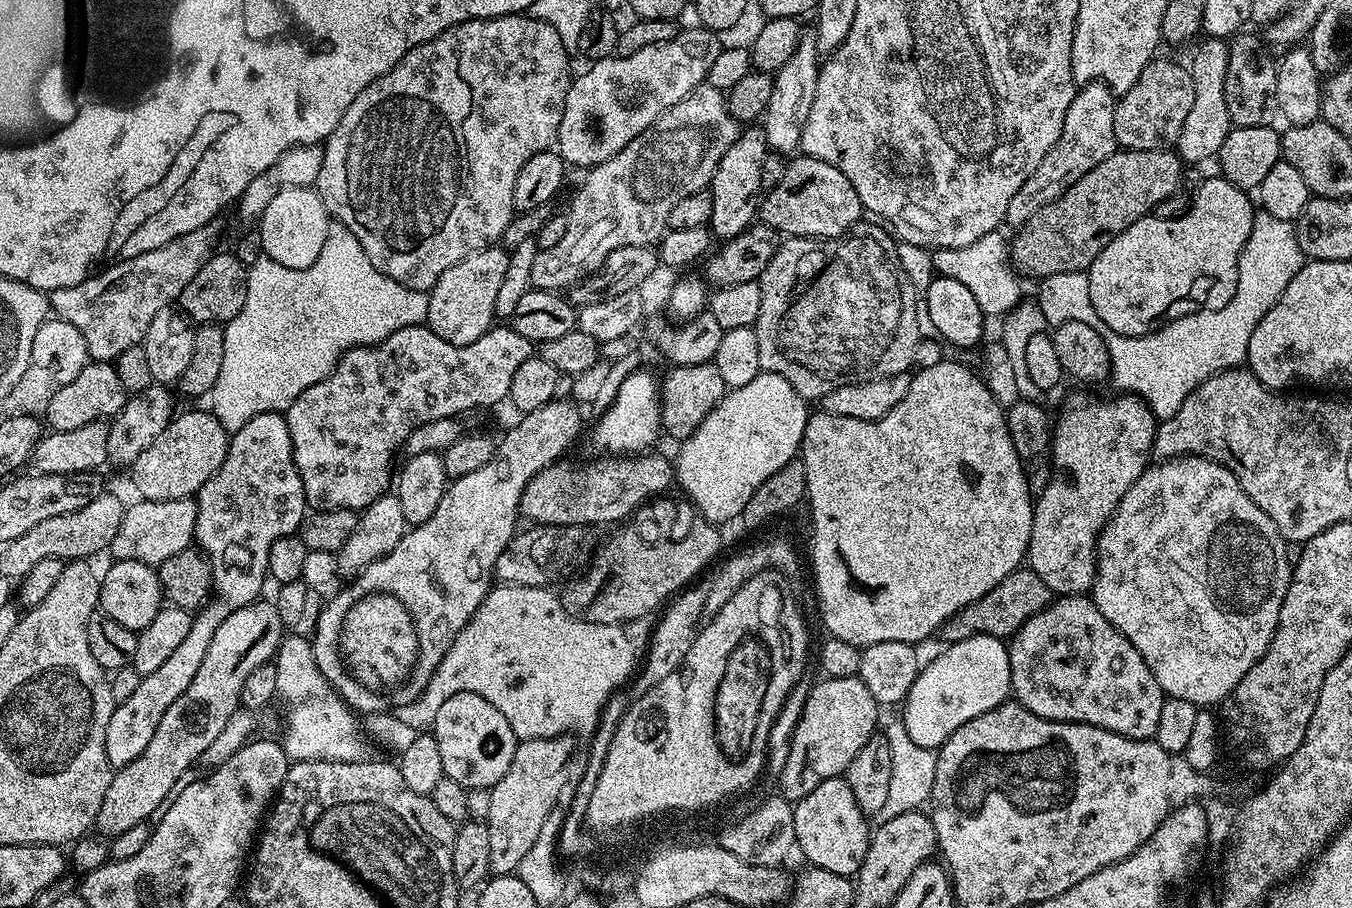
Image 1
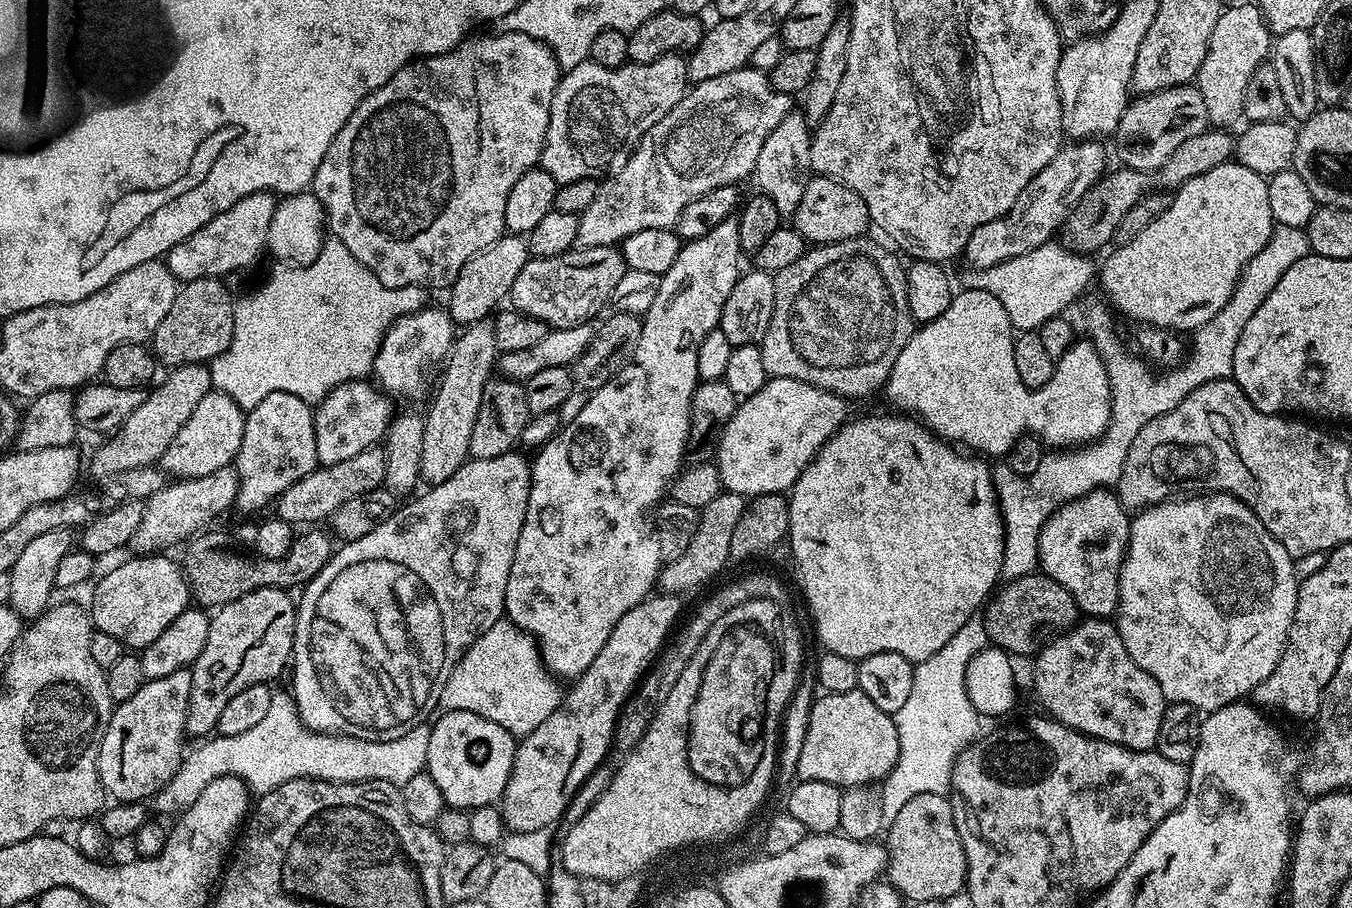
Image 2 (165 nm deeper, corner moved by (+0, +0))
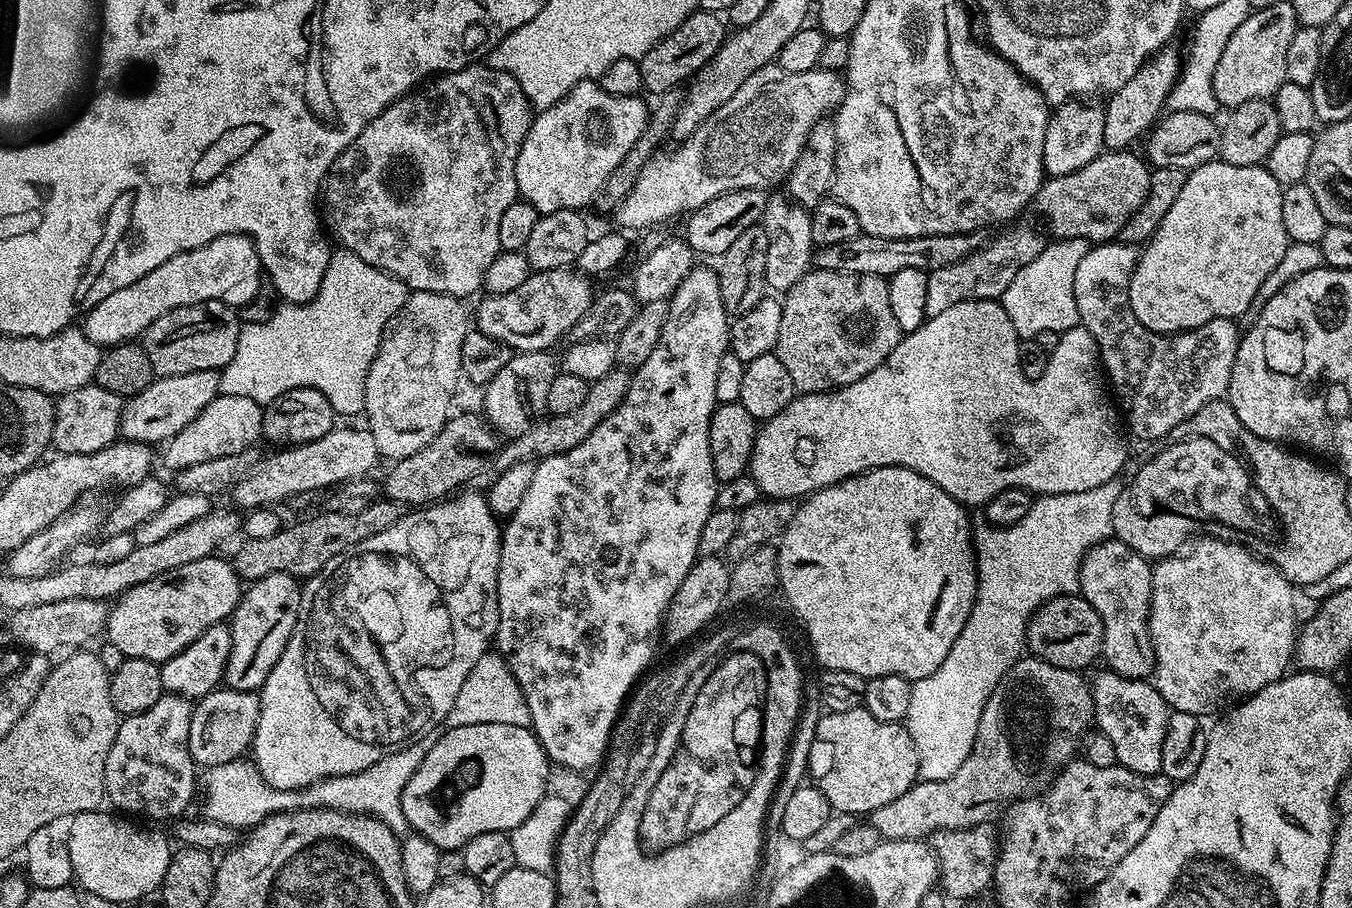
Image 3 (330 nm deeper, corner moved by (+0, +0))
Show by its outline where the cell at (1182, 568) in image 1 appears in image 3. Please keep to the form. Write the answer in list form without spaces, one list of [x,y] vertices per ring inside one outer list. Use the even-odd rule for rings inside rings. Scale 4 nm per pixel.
[[[1215,538],[1197,539],[1191,548],[1189,556],[1177,554],[1155,561],[1148,629],[1156,659],[1154,683],[1169,709],[1208,718],[1211,712],[1223,713],[1233,702],[1252,696],[1285,676],[1288,663],[1291,665],[1294,660],[1298,620],[1296,624],[1292,581],[1273,564],[1258,558],[1251,548]]]

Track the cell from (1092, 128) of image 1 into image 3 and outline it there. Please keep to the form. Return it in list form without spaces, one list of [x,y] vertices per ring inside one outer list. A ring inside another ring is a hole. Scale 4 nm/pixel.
[[[1012,228],[1009,232],[1002,233],[997,240],[989,239],[984,247],[962,258],[962,262],[954,262],[954,266],[942,266],[942,270],[928,273],[925,317],[942,314],[942,310],[958,302],[999,300],[1018,270],[1022,270],[1022,266],[1034,262],[1034,258],[1042,254],[1046,236],[1041,229],[1040,232],[1036,228]]]

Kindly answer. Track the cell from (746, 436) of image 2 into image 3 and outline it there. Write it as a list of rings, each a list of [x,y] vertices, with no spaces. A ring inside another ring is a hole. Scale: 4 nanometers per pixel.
[[[967,300],[949,306],[948,309],[942,310],[942,314],[927,317],[924,324],[918,326],[918,330],[901,335],[898,346],[894,346],[886,362],[870,374],[866,374],[866,378],[858,378],[858,382],[850,382],[830,392],[806,392],[797,395],[782,411],[774,414],[774,418],[763,421],[756,433],[752,457],[748,463],[748,472],[754,478],[754,482],[758,482],[761,493],[765,497],[773,500],[796,500],[807,498],[813,492],[834,486],[851,476],[869,472],[872,468],[902,466],[930,478],[930,482],[942,486],[942,490],[946,490],[950,498],[954,498],[959,504],[965,506],[987,505],[989,500],[1002,494],[1007,488],[1024,488],[1036,496],[1053,496],[1054,494],[1074,494],[1078,490],[1094,490],[1094,486],[1102,486],[1106,482],[1117,479],[1129,463],[1128,444],[1124,441],[1126,432],[1122,427],[1121,417],[1118,415],[1117,405],[1110,395],[1106,373],[1100,363],[1100,351],[1090,330],[1077,326],[1063,332],[1057,348],[1048,357],[1046,374],[1037,380],[1027,380],[1022,374],[1022,366],[1018,358],[1020,342],[1021,339],[1017,336],[999,300]]]

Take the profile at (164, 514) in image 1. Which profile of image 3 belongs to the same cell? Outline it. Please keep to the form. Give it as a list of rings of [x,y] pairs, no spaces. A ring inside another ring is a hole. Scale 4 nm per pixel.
[[[364,426],[340,427],[333,427],[332,431],[322,434],[322,438],[311,440],[308,444],[281,447],[273,456],[266,457],[261,464],[259,461],[249,475],[237,482],[234,489],[237,504],[235,507],[240,510],[251,510],[276,506],[279,505],[279,500],[300,496],[303,492],[322,488],[332,490],[339,485],[347,484],[350,480],[367,477],[376,460],[381,459],[371,432]]]

